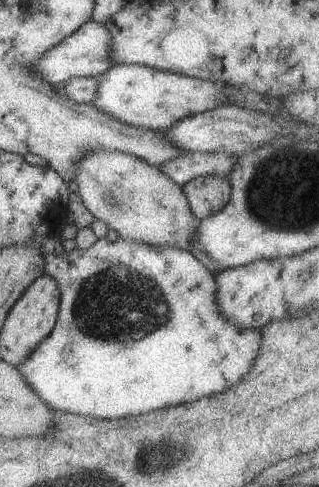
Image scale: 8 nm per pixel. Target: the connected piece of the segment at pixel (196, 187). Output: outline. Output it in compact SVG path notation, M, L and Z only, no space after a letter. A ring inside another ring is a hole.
M200 176L187 182L182 190L196 218L204 220L218 214L229 202L232 195L232 182L220 176Z

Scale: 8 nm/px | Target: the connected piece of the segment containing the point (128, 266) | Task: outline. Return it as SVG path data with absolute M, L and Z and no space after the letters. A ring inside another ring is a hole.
M46 237L40 244L46 262L43 274L52 276L60 288L60 310L48 338L44 338L18 370L38 398L56 411L120 419L175 407L234 386L258 358L260 332L264 332L264 327L252 330L228 324L218 308L214 274L187 250L172 246L154 248L122 238L109 242L106 237L97 239L87 249L72 251L66 251L58 237Z

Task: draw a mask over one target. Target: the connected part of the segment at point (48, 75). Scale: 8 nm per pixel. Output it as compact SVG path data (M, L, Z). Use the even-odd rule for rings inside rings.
M88 21L83 24L72 36L68 36L48 52L44 52L32 68L52 85L58 82L68 82L76 77L102 76L106 70L110 70L116 62L112 62L112 38L104 24L96 21Z

